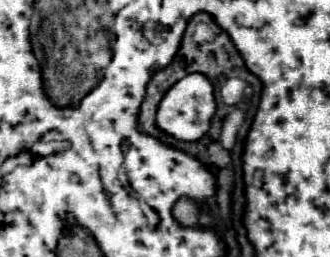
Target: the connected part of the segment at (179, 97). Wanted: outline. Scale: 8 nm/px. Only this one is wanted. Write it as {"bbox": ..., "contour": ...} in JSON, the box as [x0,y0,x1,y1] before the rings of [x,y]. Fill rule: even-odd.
{"bbox":[157,74,217,140],"contour":[[[187,74],[187,78],[183,78],[183,82],[177,82],[159,104],[157,126],[179,140],[199,140],[209,130],[215,110],[217,110],[217,102],[211,82],[207,82],[203,74]]]}

